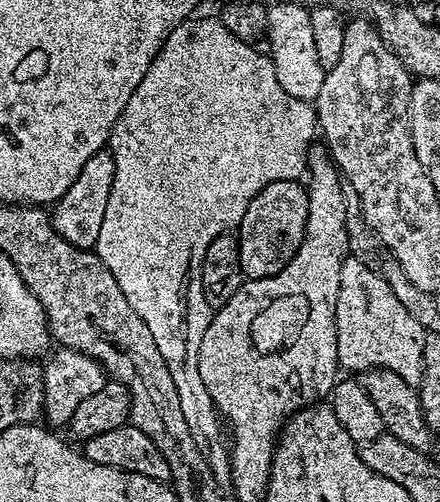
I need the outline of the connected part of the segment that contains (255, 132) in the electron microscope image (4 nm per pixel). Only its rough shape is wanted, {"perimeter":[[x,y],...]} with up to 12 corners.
{"perimeter":[[187,18],[114,124],[96,251],[219,480],[217,236],[307,175],[307,105]]}

